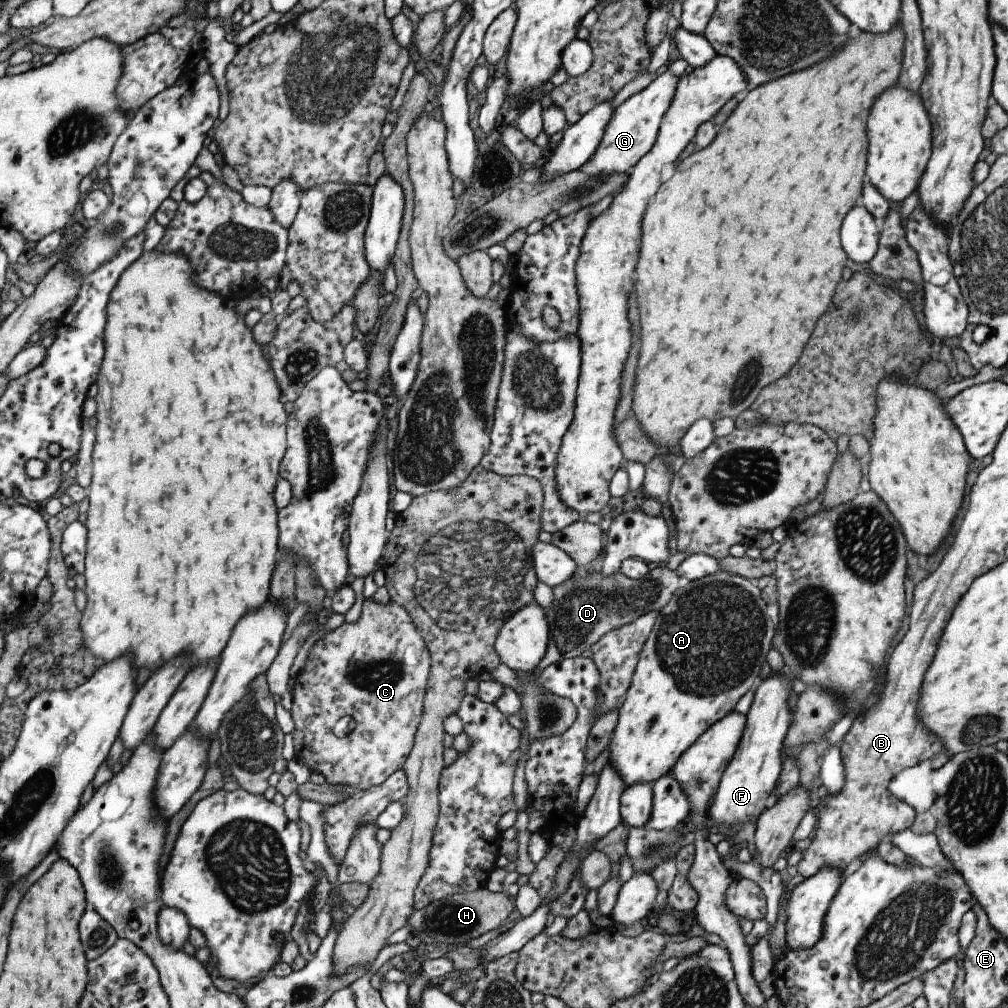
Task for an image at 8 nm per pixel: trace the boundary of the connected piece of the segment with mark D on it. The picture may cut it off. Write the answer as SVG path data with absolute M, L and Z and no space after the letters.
M659 565L638 579L627 578L620 570L608 575L579 570L567 581L552 586L550 606L542 608L548 622L548 641L537 672L547 664L579 657L583 650L590 650L590 646L610 630L633 622L649 611L659 611L680 583L682 581L675 571Z

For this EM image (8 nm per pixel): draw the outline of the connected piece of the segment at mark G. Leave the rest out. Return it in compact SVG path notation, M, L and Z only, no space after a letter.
M667 71L656 76L643 90L633 93L617 106L605 125L599 146L595 152L578 168L587 176L609 176L625 173L653 146L660 118L672 101L679 77Z

